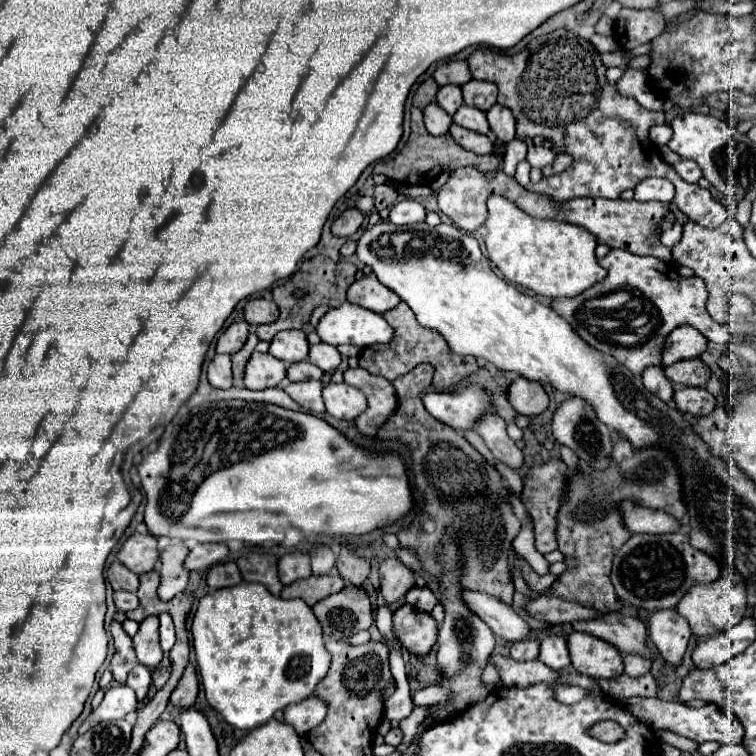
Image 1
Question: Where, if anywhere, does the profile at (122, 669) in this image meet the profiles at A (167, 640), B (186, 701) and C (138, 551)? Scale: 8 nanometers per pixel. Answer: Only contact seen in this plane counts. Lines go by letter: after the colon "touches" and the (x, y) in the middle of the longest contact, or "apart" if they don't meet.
A: apart
B: apart
C: apart

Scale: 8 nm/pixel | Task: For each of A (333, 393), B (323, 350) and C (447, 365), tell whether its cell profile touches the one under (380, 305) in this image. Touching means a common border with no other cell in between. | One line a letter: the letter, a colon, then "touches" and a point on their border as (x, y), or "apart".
A: apart
B: apart
C: touches (392, 308)

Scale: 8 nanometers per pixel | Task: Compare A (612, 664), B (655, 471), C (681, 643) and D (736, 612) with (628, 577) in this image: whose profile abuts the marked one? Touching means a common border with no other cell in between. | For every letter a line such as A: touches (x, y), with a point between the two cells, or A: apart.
A: apart
B: touches (611, 569)
C: touches (664, 608)
D: touches (691, 587)

